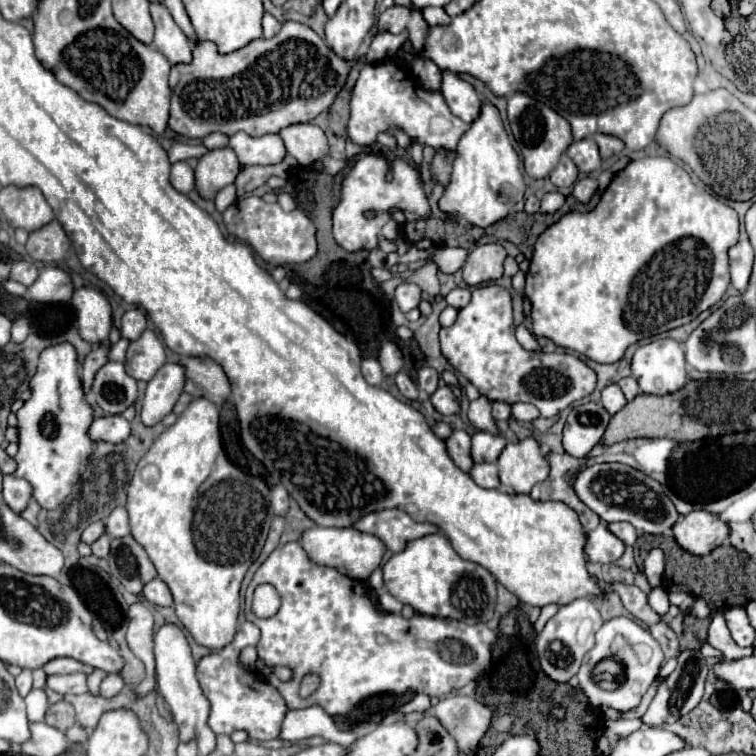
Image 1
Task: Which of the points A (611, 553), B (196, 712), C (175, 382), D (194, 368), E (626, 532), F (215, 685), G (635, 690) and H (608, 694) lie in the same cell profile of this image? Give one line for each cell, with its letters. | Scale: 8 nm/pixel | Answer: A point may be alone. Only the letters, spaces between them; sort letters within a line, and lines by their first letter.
A
B
C
D
E
F
G H

